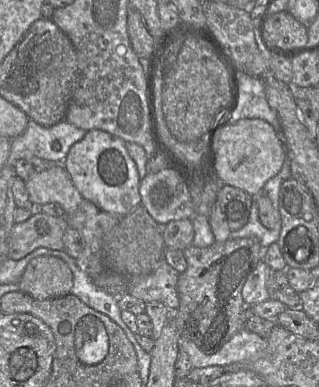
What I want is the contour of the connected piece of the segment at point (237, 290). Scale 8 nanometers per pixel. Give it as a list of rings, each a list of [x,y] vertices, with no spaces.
[[[244,237],[229,238],[224,242],[215,242],[205,248],[191,245],[183,253],[187,262],[187,269],[180,273],[177,283],[179,307],[173,311],[176,330],[181,340],[192,341],[204,353],[214,354],[236,333],[244,329],[246,304],[242,297],[242,289],[249,275],[263,261],[265,248],[257,238]]]

